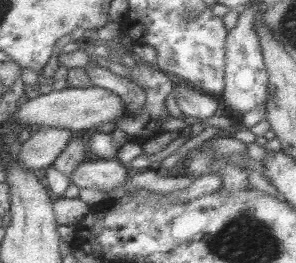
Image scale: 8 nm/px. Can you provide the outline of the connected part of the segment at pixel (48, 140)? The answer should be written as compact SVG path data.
M64 128L34 130L31 139L23 146L23 165L45 172L65 153L73 139L74 132Z

